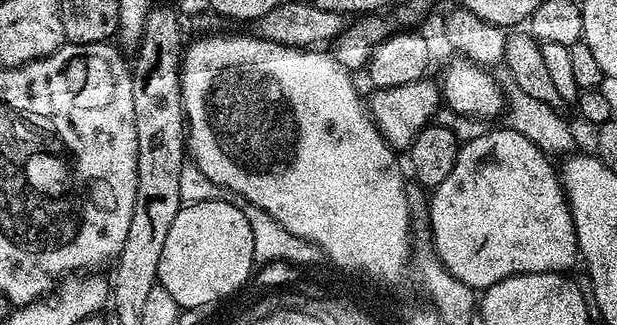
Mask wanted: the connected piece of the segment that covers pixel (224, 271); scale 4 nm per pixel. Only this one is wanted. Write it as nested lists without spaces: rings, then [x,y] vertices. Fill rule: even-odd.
[[[226,199],[187,202],[176,213],[172,229],[168,229],[168,238],[160,252],[158,283],[172,293],[172,301],[176,301],[179,308],[218,303],[251,282],[256,267],[252,253],[252,225],[245,210],[241,206],[238,208],[237,202]]]

